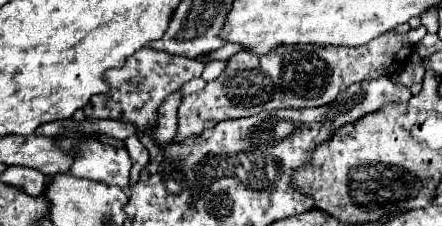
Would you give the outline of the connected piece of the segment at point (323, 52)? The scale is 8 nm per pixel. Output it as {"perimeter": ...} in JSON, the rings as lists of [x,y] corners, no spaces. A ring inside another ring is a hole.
{"perimeter":[[[426,27],[410,29],[406,35],[398,35],[396,31],[388,31],[386,35],[380,35],[372,39],[366,45],[360,47],[338,47],[338,45],[286,45],[276,47],[270,51],[270,55],[254,55],[252,51],[240,51],[234,57],[228,59],[228,65],[224,73],[216,79],[206,83],[206,87],[200,93],[186,95],[178,107],[178,133],[172,143],[182,143],[184,139],[192,135],[200,135],[204,129],[214,127],[216,123],[224,119],[238,119],[238,117],[250,117],[262,111],[274,111],[274,109],[306,109],[306,107],[320,107],[332,103],[338,93],[352,83],[360,83],[366,79],[380,79],[380,77],[392,77],[396,71],[400,73],[406,65],[406,55],[416,47],[416,43],[426,35]]]}

